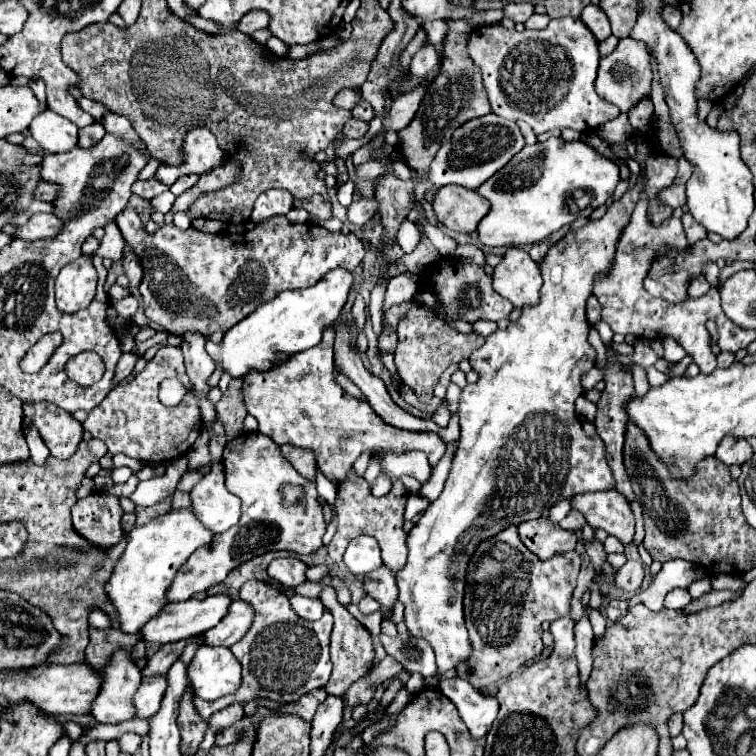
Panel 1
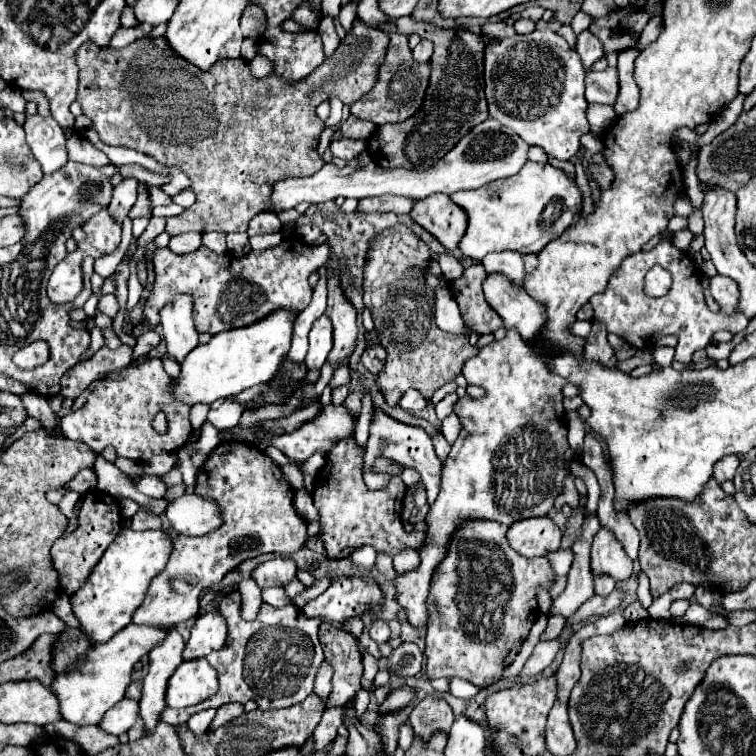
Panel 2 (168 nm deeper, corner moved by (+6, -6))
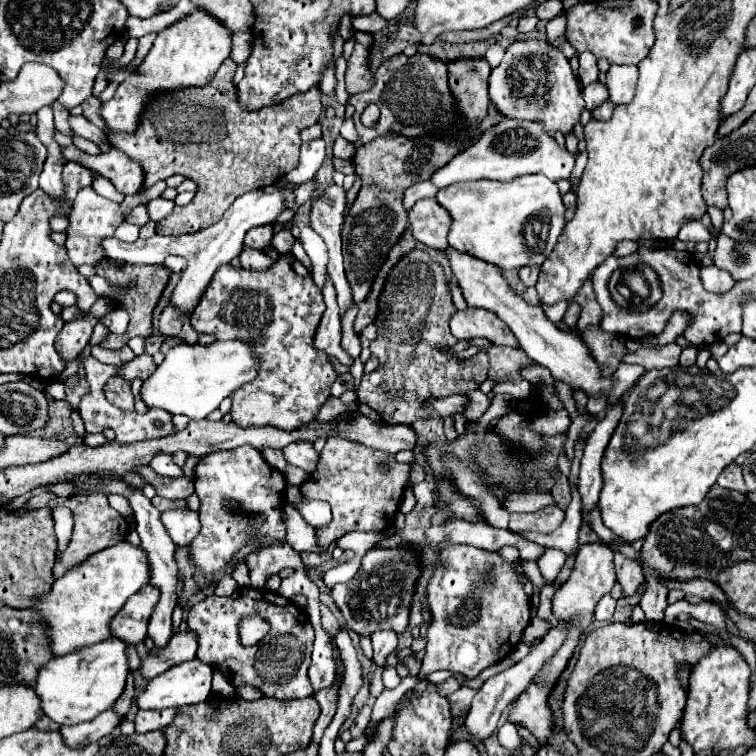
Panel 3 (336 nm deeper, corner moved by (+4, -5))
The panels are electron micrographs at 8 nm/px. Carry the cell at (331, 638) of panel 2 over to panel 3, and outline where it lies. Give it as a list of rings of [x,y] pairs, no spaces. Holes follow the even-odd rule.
[[[322,688],[318,692],[314,692],[314,698],[316,702],[320,704],[320,718],[318,722],[314,724],[314,734],[312,734],[312,742],[320,744],[320,738],[326,730],[326,726],[330,724],[330,720],[334,718],[336,714],[336,702],[338,702],[338,690],[336,688]]]

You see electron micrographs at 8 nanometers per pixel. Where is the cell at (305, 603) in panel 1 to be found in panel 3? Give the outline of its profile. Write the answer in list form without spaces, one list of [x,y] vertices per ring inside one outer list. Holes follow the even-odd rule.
[[[412,542],[402,544],[398,548],[372,548],[364,558],[358,574],[346,582],[346,584],[336,584],[332,588],[332,598],[336,606],[340,608],[342,616],[346,618],[346,624],[350,630],[354,630],[360,636],[372,636],[378,630],[392,630],[396,634],[406,632],[408,628],[408,616],[410,616],[410,606],[412,606],[412,596],[416,592],[416,582],[420,578],[420,552]]]

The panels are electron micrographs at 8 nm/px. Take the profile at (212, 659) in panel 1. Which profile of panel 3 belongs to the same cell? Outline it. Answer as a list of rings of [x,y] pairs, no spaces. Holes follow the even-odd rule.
[[[194,658],[192,662],[172,666],[172,670],[166,670],[164,674],[152,678],[144,688],[144,694],[140,692],[140,696],[136,698],[136,706],[140,710],[160,710],[160,708],[180,708],[200,704],[208,698],[210,688],[212,688],[212,668]]]

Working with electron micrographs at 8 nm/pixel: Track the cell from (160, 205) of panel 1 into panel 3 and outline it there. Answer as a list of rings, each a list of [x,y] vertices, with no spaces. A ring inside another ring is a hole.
[[[122,222],[118,228],[116,228],[116,238],[118,240],[122,240],[122,242],[134,242],[136,238],[138,238],[138,226],[134,226],[134,224],[130,224],[130,222]]]

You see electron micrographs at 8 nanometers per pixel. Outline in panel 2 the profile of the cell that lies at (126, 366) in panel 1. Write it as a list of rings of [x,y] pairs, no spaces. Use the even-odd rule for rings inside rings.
[[[154,329],[146,331],[144,335],[140,335],[138,341],[136,341],[134,353],[132,353],[132,361],[136,361],[136,359],[142,357],[142,355],[148,355],[158,343],[160,343],[160,335],[158,335],[158,331],[154,331]]]

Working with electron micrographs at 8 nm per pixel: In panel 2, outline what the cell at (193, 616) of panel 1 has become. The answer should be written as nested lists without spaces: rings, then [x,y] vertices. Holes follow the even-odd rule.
[[[132,623],[118,635],[114,635],[114,639],[102,645],[94,645],[78,663],[70,667],[68,673],[58,673],[52,683],[52,691],[60,699],[62,717],[76,725],[98,725],[102,721],[102,715],[110,707],[114,707],[114,703],[124,699],[134,663],[150,653],[152,647],[156,647],[164,639],[166,631],[168,627],[146,627]]]

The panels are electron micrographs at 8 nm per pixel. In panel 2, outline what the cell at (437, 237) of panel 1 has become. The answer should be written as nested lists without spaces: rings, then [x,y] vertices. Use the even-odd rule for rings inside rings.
[[[439,254],[438,258],[440,260],[440,267],[442,269],[442,273],[447,281],[454,281],[454,279],[458,279],[462,276],[464,271],[461,263],[456,260],[450,254]]]

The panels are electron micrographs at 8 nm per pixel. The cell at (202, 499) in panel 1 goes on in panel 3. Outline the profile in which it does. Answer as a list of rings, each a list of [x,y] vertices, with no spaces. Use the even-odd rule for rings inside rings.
[[[168,510],[162,514],[162,524],[176,548],[186,548],[200,532],[200,518],[194,510]]]

